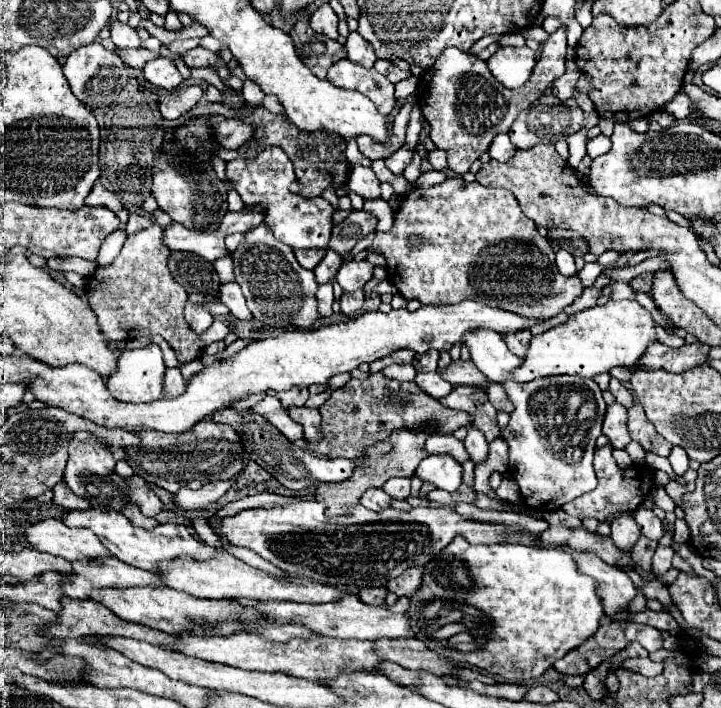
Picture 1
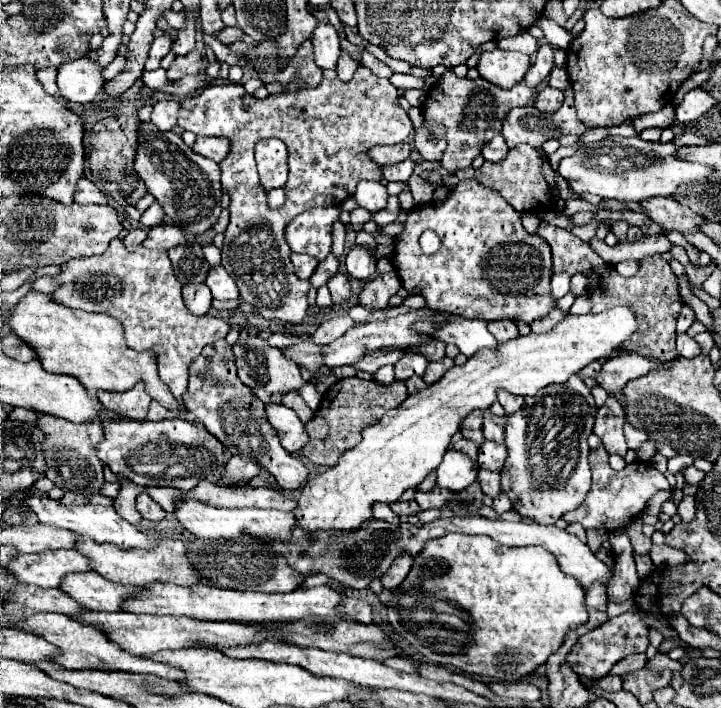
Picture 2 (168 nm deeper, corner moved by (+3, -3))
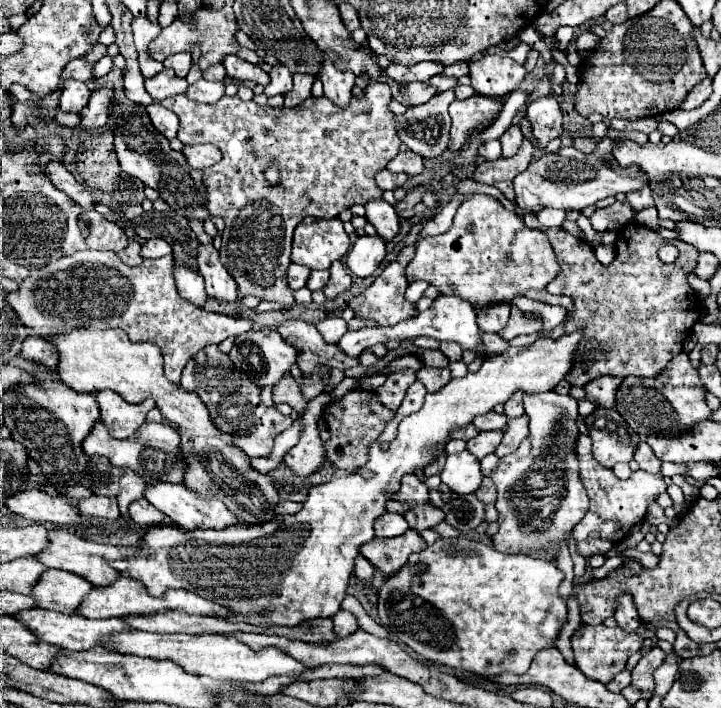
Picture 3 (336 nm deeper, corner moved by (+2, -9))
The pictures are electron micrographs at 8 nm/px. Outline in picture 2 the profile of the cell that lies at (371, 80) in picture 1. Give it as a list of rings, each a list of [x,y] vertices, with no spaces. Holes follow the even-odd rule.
[[[358,67],[348,83],[326,77],[318,87],[302,89],[300,93],[280,93],[268,95],[266,99],[256,99],[248,95],[242,85],[216,83],[204,89],[200,95],[182,101],[178,125],[184,131],[192,131],[196,135],[206,137],[228,137],[232,143],[228,157],[220,163],[222,187],[230,193],[230,225],[224,233],[222,267],[236,281],[240,297],[250,303],[260,317],[268,313],[268,319],[280,319],[284,323],[300,323],[306,317],[310,281],[302,281],[294,273],[294,265],[290,261],[292,251],[284,239],[284,227],[296,215],[312,207],[340,205],[344,199],[352,197],[352,193],[356,191],[356,183],[362,179],[382,179],[380,165],[374,165],[366,155],[368,149],[372,145],[394,145],[406,141],[414,129],[412,121],[408,119],[408,113],[396,105],[396,97],[398,89],[388,79],[380,79],[370,69]],[[268,137],[276,137],[288,147],[290,173],[286,183],[286,203],[280,209],[268,207],[266,191],[262,191],[260,187],[254,161],[254,145]]]

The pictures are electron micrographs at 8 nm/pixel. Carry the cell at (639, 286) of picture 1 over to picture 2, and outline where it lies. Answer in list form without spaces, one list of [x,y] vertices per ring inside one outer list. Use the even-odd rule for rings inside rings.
[[[540,223],[538,235],[548,241],[552,247],[552,257],[554,257],[554,271],[568,271],[574,275],[576,271],[582,271],[588,275],[588,297],[592,299],[594,307],[592,313],[606,311],[614,305],[632,305],[634,313],[638,317],[638,331],[624,343],[622,351],[632,351],[632,353],[644,353],[644,355],[656,355],[664,361],[672,361],[676,355],[676,319],[682,309],[682,301],[678,295],[678,277],[672,273],[668,261],[660,259],[660,255],[652,255],[640,261],[640,271],[624,279],[616,273],[616,269],[607,268],[602,257],[598,257],[592,247],[578,239],[572,231],[554,227],[550,223]]]

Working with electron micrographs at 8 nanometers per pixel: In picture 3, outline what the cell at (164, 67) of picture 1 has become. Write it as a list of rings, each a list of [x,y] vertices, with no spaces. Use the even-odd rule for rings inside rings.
[[[199,79],[197,83],[189,85],[187,95],[189,95],[189,99],[201,101],[201,103],[215,103],[215,101],[219,101],[225,95],[225,85]]]

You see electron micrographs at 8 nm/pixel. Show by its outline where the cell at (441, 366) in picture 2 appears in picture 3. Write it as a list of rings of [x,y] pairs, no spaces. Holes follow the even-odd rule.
[[[423,367],[417,371],[417,379],[425,385],[429,393],[437,393],[445,383],[451,381],[451,371],[449,369],[435,369],[435,367]]]

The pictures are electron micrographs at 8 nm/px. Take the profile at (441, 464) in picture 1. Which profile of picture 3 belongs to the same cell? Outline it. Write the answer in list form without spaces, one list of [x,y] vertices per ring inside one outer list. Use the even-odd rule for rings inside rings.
[[[461,451],[457,455],[447,455],[445,467],[441,471],[441,481],[455,493],[467,495],[475,493],[481,485],[483,473],[479,459],[473,459],[469,451]]]

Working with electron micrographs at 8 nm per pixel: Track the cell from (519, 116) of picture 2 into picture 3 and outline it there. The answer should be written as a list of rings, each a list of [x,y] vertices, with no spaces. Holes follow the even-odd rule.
[[[511,125],[501,137],[499,137],[501,145],[503,145],[503,153],[501,157],[513,157],[519,147],[521,147],[521,141],[523,141],[523,133],[519,129],[519,125]]]

